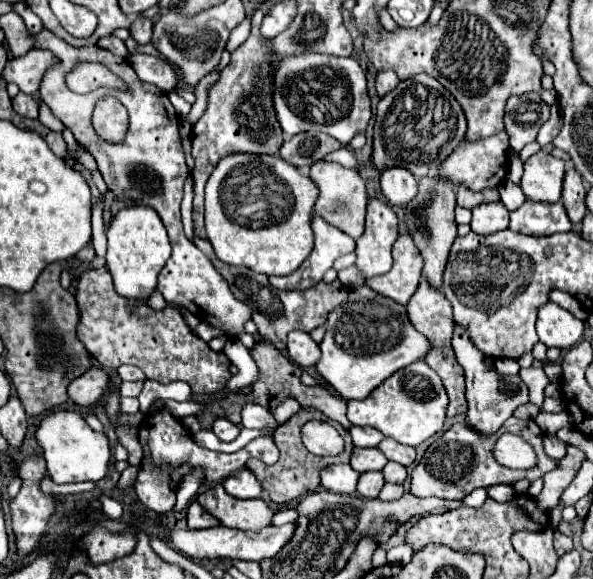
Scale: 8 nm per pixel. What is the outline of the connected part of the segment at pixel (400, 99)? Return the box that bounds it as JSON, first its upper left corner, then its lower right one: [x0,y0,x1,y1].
[372,75,466,179]

